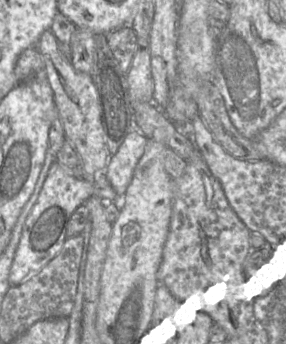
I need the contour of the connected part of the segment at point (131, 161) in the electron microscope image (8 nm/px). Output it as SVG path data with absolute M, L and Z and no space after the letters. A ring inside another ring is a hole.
M129 133L118 152L109 160L106 175L118 197L125 197L148 140L143 133Z

